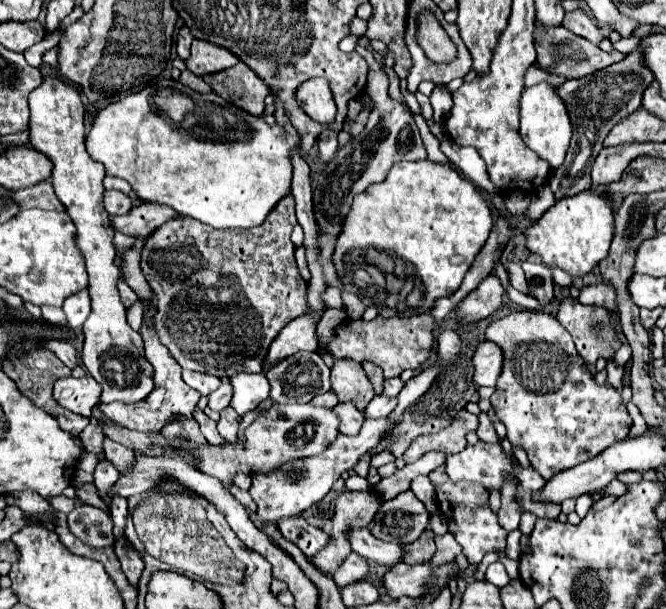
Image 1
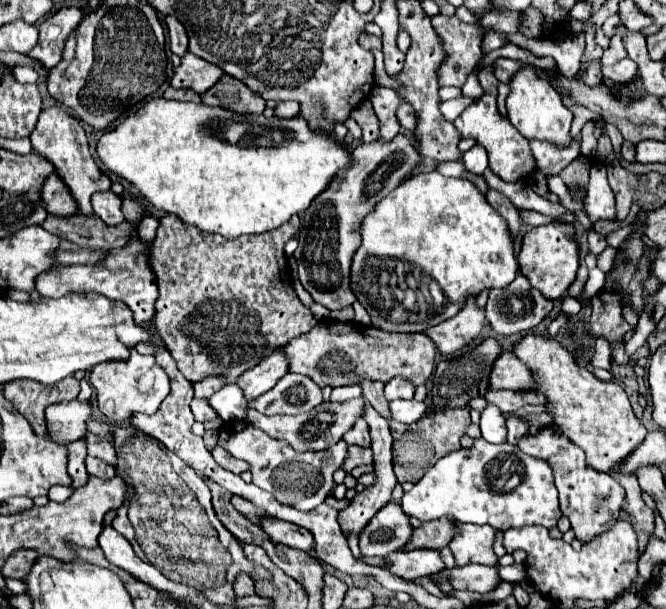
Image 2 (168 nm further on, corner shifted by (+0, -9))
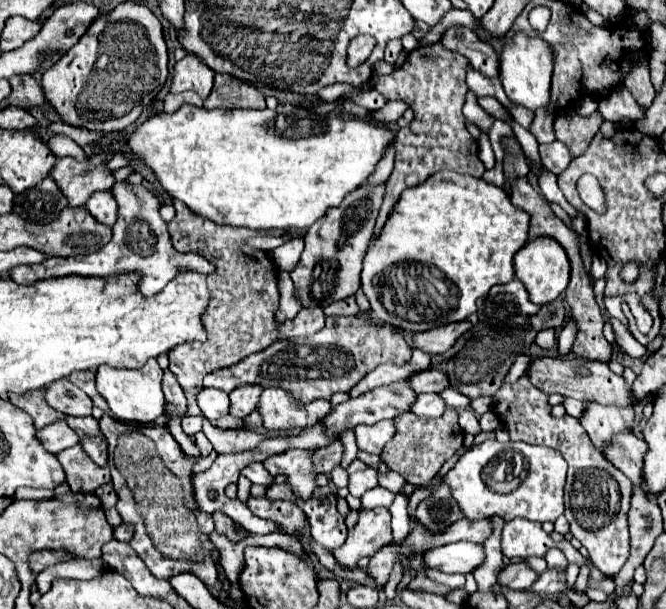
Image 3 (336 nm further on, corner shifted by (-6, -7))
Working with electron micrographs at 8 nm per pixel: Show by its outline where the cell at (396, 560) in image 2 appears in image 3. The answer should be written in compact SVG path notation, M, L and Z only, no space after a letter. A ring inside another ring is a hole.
M448 543L424 553L424 563L432 569L444 573L470 573L484 559L482 547L478 543Z

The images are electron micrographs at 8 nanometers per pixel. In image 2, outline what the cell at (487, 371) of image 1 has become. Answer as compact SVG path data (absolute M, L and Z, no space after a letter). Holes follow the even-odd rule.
M504 351L490 377L490 389L512 389L512 391L534 391L536 381L532 369L524 365L514 353Z

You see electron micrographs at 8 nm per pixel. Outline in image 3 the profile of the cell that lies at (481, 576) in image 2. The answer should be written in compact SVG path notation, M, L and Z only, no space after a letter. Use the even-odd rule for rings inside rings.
M522 561L518 565L508 563L498 573L498 583L508 585L510 589L530 589L530 585L538 579L538 575Z

